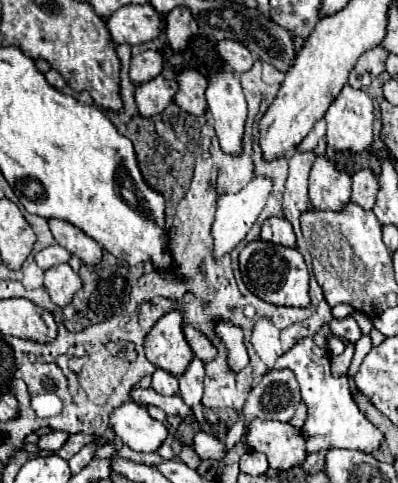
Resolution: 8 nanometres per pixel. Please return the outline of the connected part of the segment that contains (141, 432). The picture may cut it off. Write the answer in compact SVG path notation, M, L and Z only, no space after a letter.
M126 402L114 408L110 412L110 428L122 444L136 452L156 452L168 436L164 424L150 418L146 408L136 402Z

